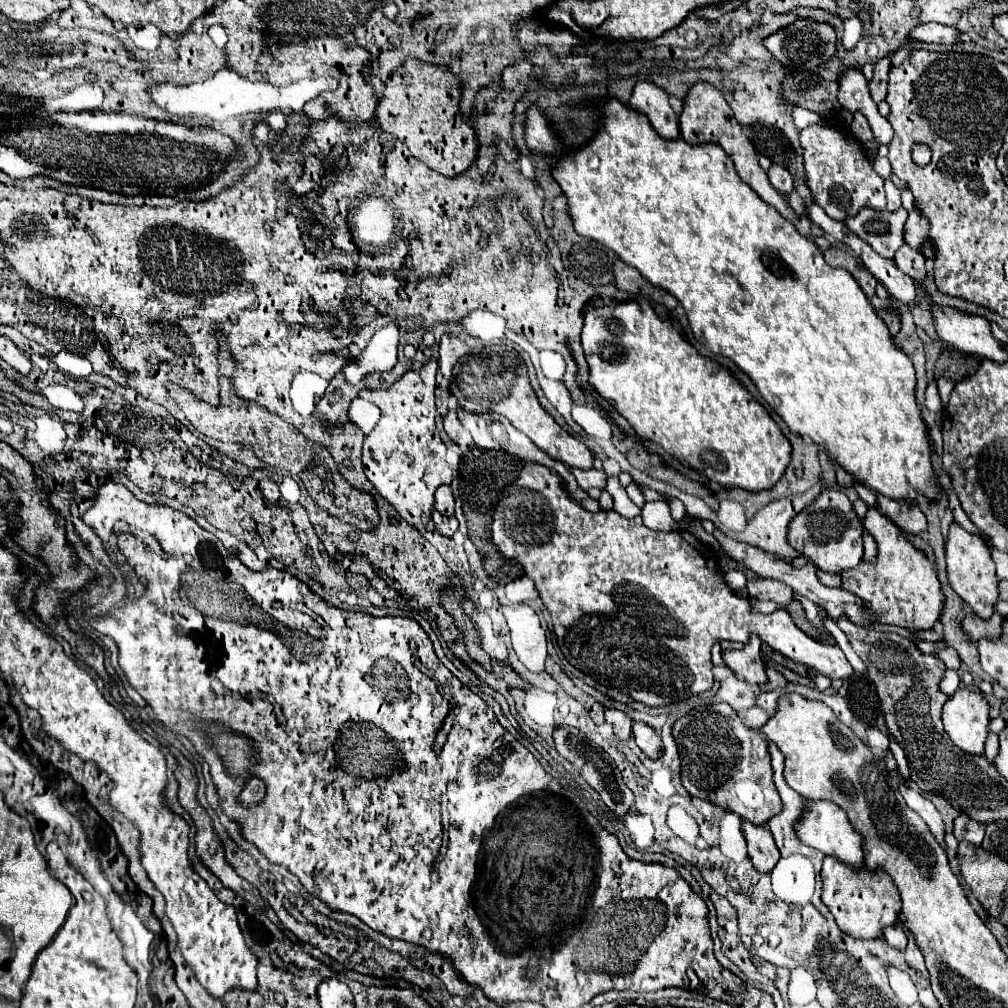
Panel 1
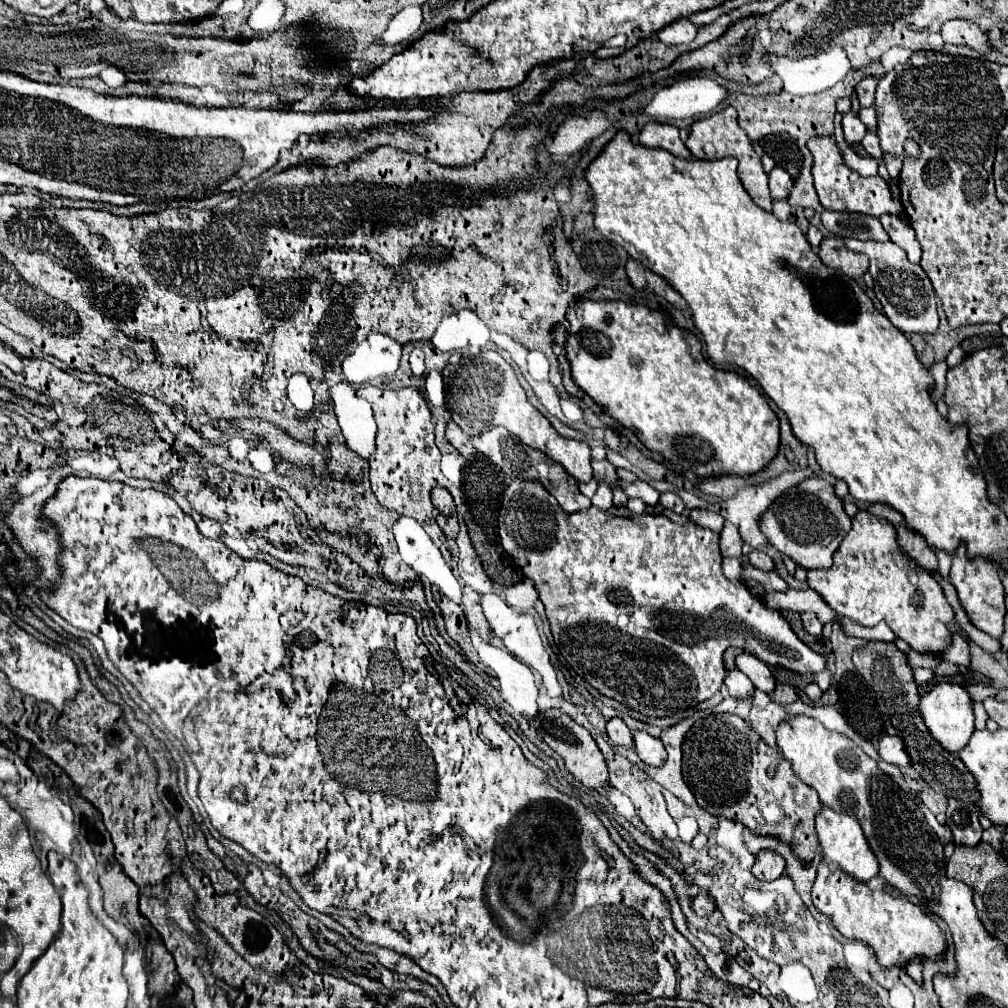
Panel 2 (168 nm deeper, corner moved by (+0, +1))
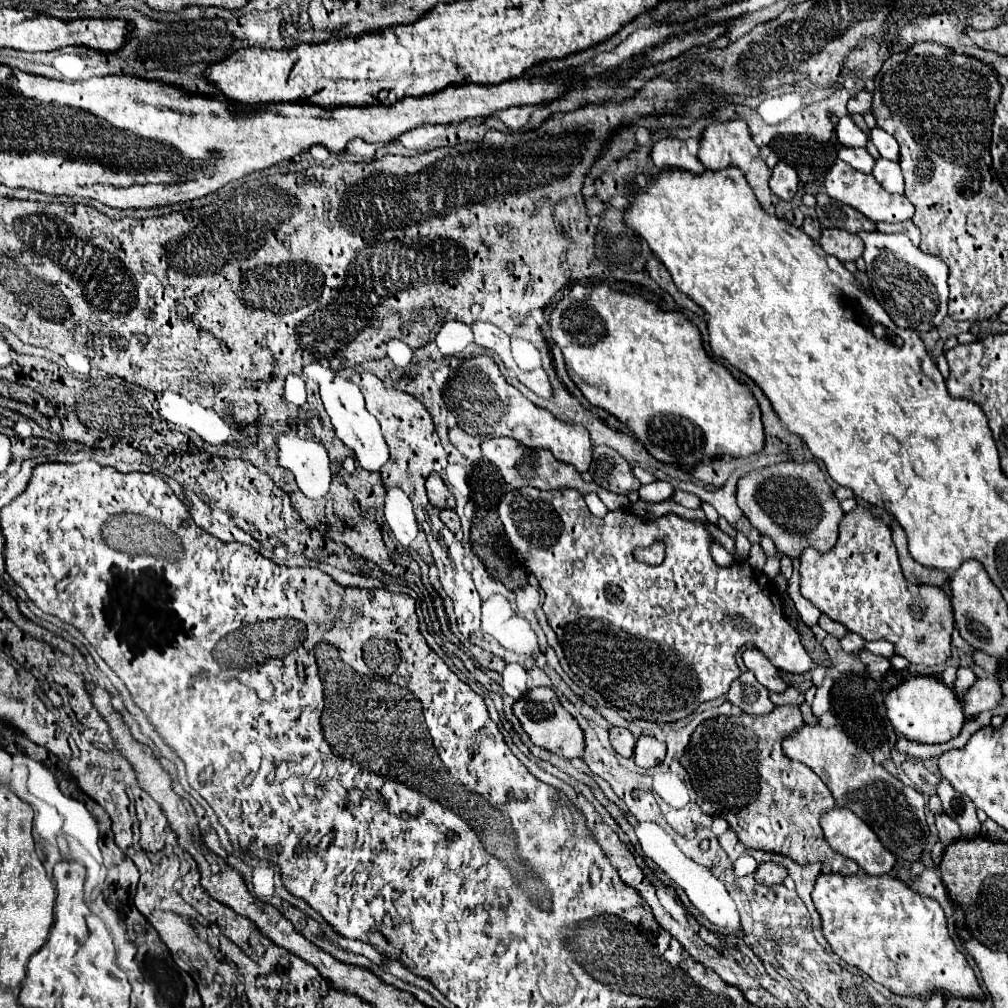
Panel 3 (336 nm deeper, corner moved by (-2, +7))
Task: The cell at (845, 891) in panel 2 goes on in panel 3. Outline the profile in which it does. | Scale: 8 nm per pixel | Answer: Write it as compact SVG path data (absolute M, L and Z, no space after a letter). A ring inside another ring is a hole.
M821 873L811 895L813 905L821 917L823 937L827 939L831 951L845 963L861 969L873 981L887 987L891 993L911 999L927 999L933 993L957 995L963 999L985 999L983 989L967 963L965 955L955 947L949 931L947 917L941 905L911 889L905 881L889 875L839 875L839 873Z

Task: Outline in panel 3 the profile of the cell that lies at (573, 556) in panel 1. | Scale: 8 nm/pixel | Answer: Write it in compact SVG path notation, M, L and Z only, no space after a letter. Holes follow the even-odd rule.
M521 487L521 489L513 489L509 491L501 505L499 505L499 515L501 521L505 525L505 533L517 553L517 557L523 561L523 565L537 577L541 589L545 591L545 603L543 603L543 611L549 619L549 625L553 627L553 631L557 633L561 647L565 651L565 659L571 667L571 671L591 689L599 691L611 705L629 711L635 719L643 719L643 721L655 721L655 723L675 723L681 721L685 717L689 717L691 713L697 711L697 707L705 701L717 699L721 695L727 695L727 689L731 687L731 683L739 677L739 667L735 663L735 653L741 645L745 643L755 643L755 647L777 667L789 673L805 673L813 667L811 657L807 655L805 647L801 645L801 639L797 635L797 631L785 621L783 617L783 609L781 609L781 599L779 593L773 589L771 581L761 573L755 571L749 563L739 563L739 567L719 567L713 563L711 555L709 555L709 535L707 529L701 523L695 521L685 521L681 517L675 515L665 515L657 521L651 523L643 523L637 515L633 515L629 509L619 509L619 511L609 511L603 519L593 519L593 515L589 513L583 495L577 489L555 489L555 491L539 491L539 509L531 511L529 507L533 507L537 503L537 489L535 487ZM661 523L671 523L671 535L663 533ZM653 541L665 541L667 545L667 555L665 561L657 567L639 563L633 559L633 549L635 547L649 547Z

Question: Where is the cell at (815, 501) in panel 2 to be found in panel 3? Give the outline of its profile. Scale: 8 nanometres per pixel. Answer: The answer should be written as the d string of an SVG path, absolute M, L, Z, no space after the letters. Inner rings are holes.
M787 461L753 469L747 475L739 477L735 497L749 523L761 535L771 537L777 551L791 559L799 557L805 547L829 551L837 541L843 511L815 461Z

